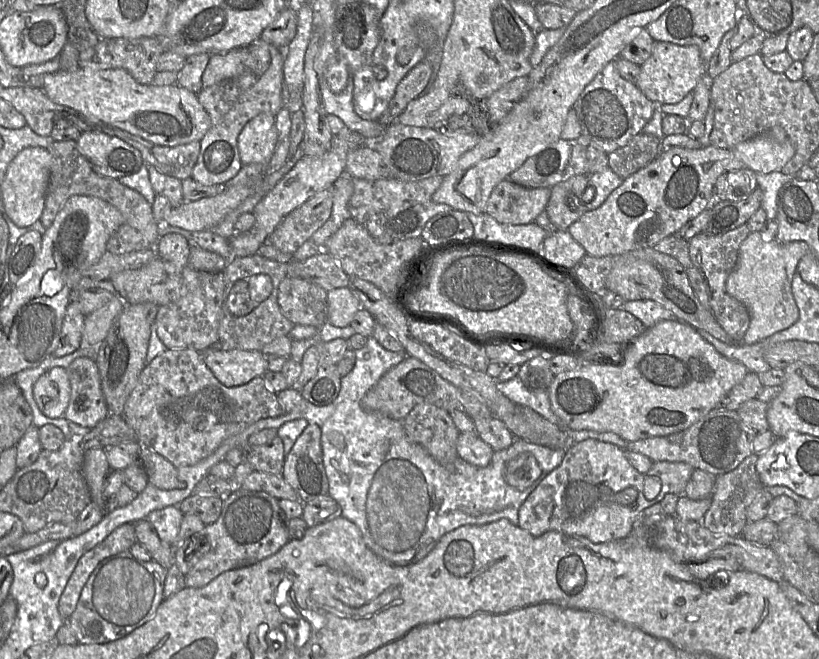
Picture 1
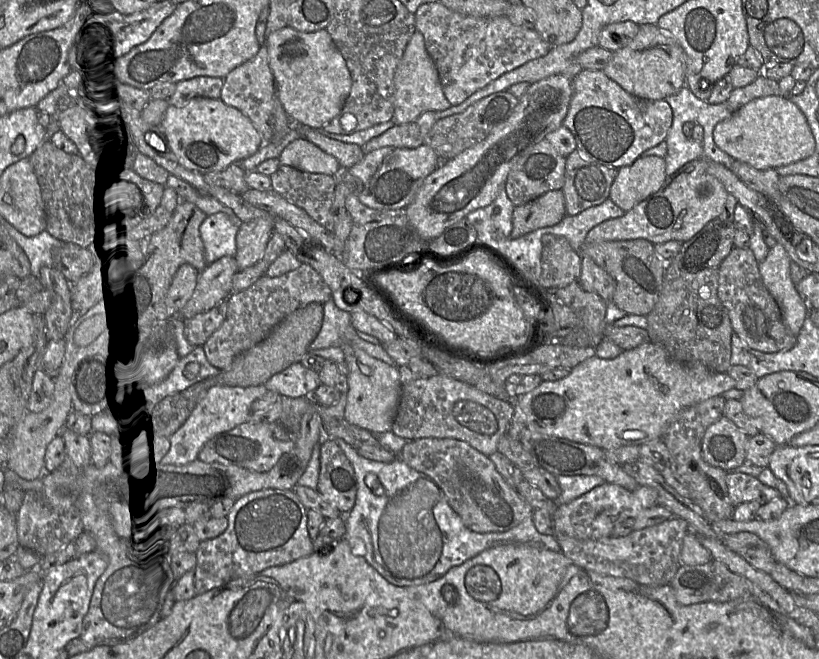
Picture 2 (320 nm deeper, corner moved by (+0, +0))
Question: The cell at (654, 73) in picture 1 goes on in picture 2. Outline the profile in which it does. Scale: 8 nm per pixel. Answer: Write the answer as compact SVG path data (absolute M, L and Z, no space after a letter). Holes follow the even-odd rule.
M656 24L639 25L635 37L613 56L602 70L628 93L642 99L660 100L686 84L686 55L679 42Z

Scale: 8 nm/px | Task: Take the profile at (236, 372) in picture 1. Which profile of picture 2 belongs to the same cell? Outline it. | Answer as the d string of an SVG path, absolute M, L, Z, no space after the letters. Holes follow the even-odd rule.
M296 362L283 371L273 375L263 384L268 391L273 391L281 397L299 398L311 397L321 385L317 372L306 369Z

